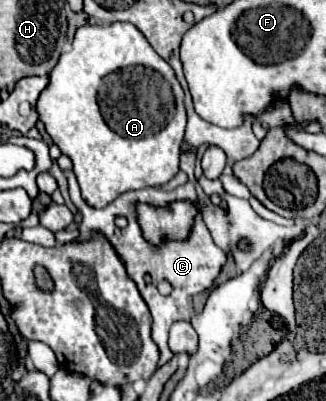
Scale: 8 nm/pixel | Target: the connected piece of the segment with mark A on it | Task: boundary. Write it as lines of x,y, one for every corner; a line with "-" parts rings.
109,23
109,25
83,25
83,27
79,27
77,33
75,33
71,51
61,53
55,69
49,75
49,85
39,95
35,109
39,113
39,119
45,125
47,133
51,135
53,143
61,149
61,153
65,153
73,161
73,171
77,175
77,181
79,181
79,187
81,187
81,195
91,207
105,207
105,205
115,201
125,191
165,185
167,181
171,181
179,173
179,145
183,141
185,123
187,123
184,91
172,67
169,67
169,63
155,53
155,49
149,45
145,35
131,23

